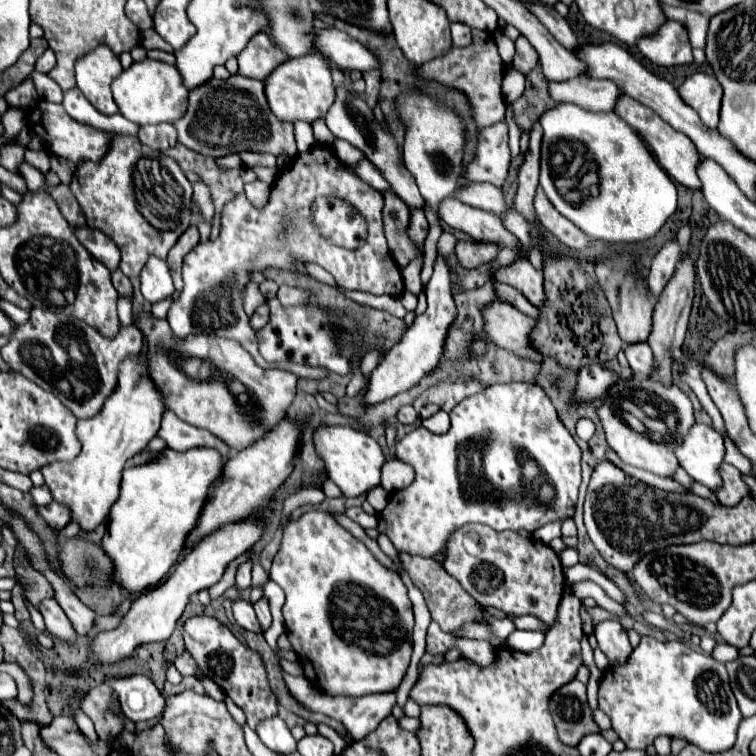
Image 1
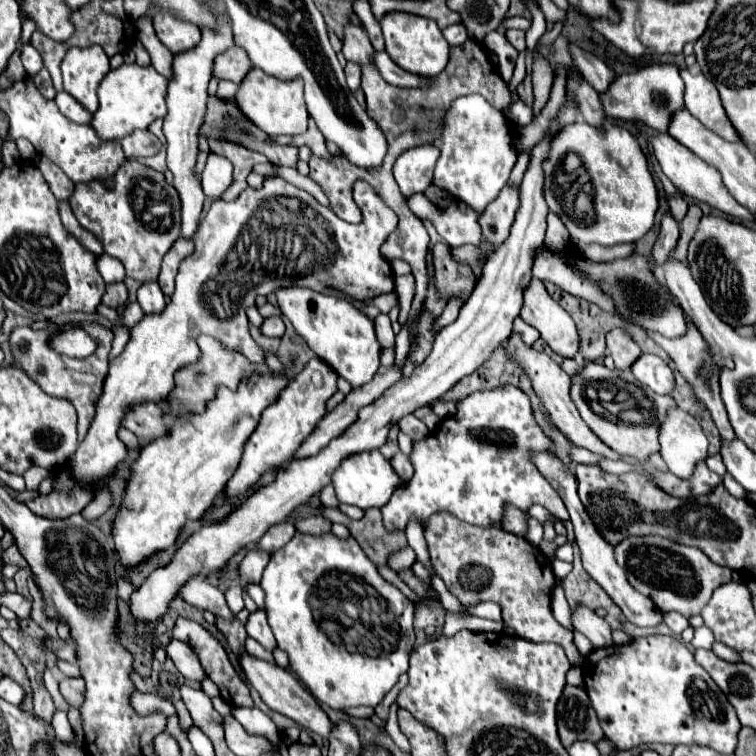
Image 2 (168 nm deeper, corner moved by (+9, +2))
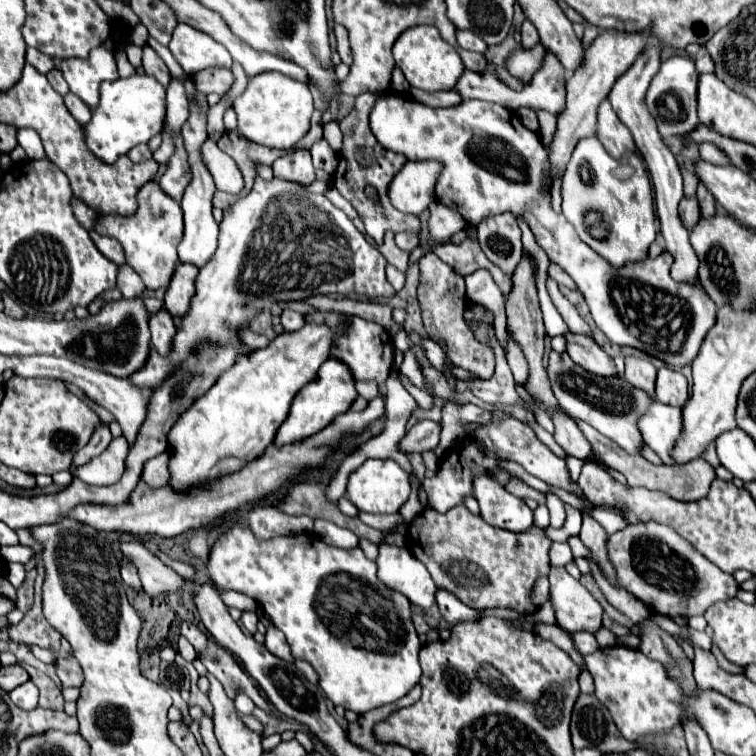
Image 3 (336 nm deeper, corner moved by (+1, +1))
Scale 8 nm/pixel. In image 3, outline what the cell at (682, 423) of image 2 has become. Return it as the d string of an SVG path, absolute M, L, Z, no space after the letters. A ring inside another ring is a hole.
M654 401L652 407L648 407L648 411L638 419L644 443L658 453L664 465L674 463L670 451L680 437L680 425L680 407L668 407L658 401Z

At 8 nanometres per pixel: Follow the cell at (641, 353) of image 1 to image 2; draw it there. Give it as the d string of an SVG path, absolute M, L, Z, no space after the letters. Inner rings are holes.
M642 354L634 364L632 364L632 374L636 380L648 388L652 388L658 394L670 394L674 388L674 374L666 366L662 358L656 354Z

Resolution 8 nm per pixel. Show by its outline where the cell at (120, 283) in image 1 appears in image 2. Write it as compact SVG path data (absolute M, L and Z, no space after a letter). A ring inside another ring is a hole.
M124 282L106 286L106 294L102 296L102 304L110 306L110 308L118 308L118 306L124 306L126 302L128 302L128 290L126 290Z

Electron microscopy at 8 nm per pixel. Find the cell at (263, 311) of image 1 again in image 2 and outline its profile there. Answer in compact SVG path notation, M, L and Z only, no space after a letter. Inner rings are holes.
M270 316L270 318L264 318L262 326L260 326L260 332L264 336L270 336L270 338L280 338L284 334L284 322L280 316Z

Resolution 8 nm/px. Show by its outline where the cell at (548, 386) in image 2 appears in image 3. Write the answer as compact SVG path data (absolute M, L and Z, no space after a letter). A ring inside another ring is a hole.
M576 421L576 423L582 429L582 433L586 435L586 439L590 441L594 455L602 457L608 467L620 471L632 487L648 487L650 491L664 491L672 499L680 499L680 501L698 501L698 499L704 499L708 495L710 483L716 479L714 469L704 459L694 459L686 465L652 465L642 455L628 455L614 441L606 439L604 435L600 435L596 429L588 427L586 423L582 423L582 421Z

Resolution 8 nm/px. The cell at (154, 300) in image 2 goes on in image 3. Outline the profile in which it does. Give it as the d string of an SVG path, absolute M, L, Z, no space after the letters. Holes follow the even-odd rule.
M158 311L150 315L150 331L152 331L152 347L158 355L168 355L172 351L172 339L176 335L176 327L168 311Z

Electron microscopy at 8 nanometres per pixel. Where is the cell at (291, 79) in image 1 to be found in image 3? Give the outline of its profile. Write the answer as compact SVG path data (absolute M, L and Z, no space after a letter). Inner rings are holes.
M274 71L252 77L232 107L238 115L238 129L246 139L276 149L294 147L308 133L310 115L314 111L308 85L296 83L294 79L288 79L286 75L278 75Z

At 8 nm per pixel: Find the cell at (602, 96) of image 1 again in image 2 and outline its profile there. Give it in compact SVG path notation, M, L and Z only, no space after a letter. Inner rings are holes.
M654 64L648 68L642 68L634 74L622 74L612 80L612 86L608 86L606 94L600 94L604 112L608 118L618 120L644 120L648 126L666 132L670 118L676 110L684 108L682 102L682 88L684 82L678 74L678 68L672 64Z

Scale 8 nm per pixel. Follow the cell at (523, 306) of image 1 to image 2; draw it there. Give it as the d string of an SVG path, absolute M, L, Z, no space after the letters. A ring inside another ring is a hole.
M520 316L513 321L513 331L518 332L528 346L532 346L540 338L540 333L533 326L525 323Z

